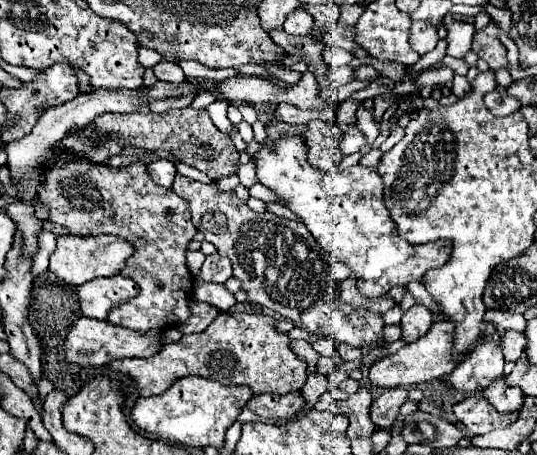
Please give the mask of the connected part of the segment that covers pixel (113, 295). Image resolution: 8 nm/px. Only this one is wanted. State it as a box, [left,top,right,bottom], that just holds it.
[77,275,139,319]

